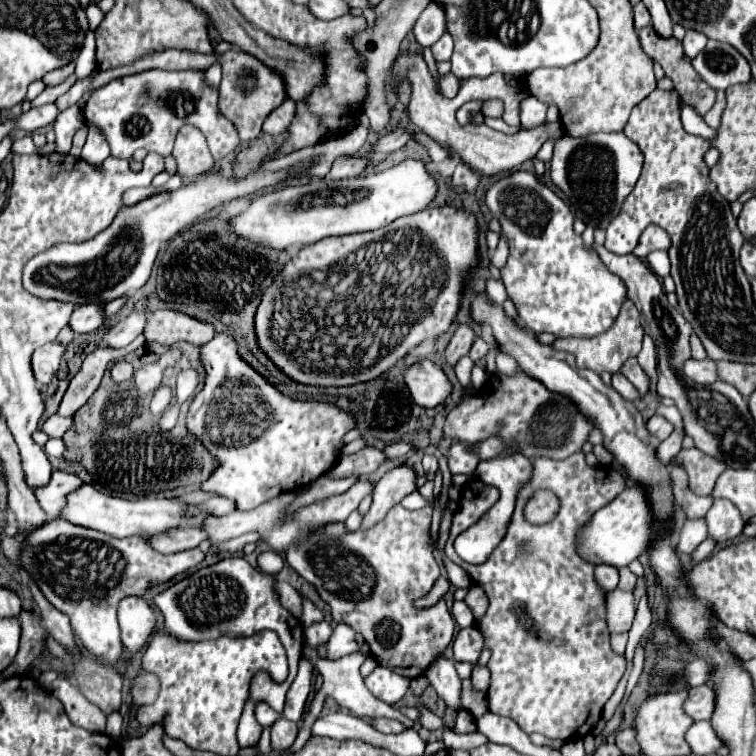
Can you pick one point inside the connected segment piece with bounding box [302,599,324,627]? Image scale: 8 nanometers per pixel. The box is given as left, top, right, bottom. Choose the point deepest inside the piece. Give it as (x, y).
(311, 615)

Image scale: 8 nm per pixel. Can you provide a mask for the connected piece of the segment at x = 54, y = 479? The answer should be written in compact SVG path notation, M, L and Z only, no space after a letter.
M52 471L50 481L42 487L36 487L34 495L36 495L40 507L48 513L48 517L58 519L58 513L62 511L66 495L70 491L76 491L80 485L82 485L82 481L76 475L66 473L66 471Z

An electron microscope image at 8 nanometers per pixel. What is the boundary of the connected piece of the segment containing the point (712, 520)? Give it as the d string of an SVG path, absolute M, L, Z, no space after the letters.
M714 499L714 505L706 513L706 523L710 537L714 537L718 543L738 537L744 529L744 519L740 511L734 507L734 503L726 499Z

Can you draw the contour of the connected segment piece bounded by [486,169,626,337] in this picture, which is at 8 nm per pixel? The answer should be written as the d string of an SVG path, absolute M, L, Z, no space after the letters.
M524 169L512 171L494 181L486 191L486 205L500 221L510 243L510 257L500 269L500 275L522 323L534 333L554 333L558 337L594 337L608 331L620 313L622 301L626 299L626 287L606 269L606 265L598 259L598 253L586 249L582 237L574 233L574 217L568 205L550 191L536 173Z

